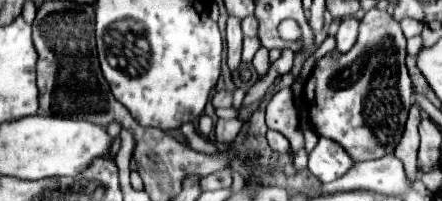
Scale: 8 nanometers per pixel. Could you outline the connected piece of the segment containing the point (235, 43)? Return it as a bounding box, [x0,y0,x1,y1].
[225,17,243,71]

